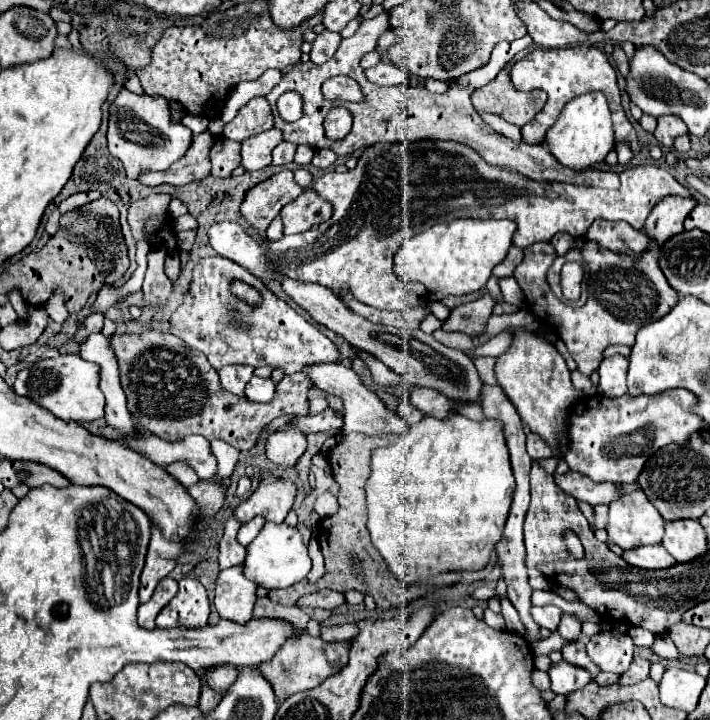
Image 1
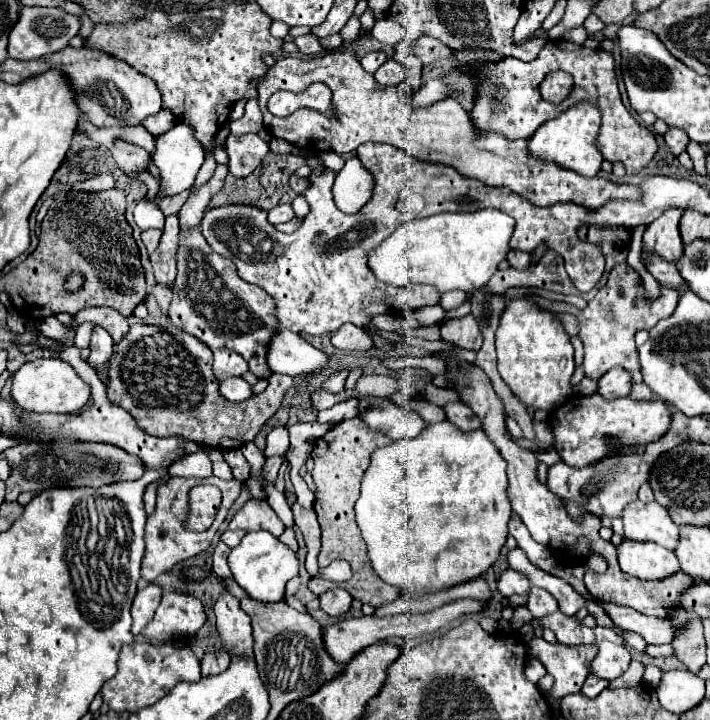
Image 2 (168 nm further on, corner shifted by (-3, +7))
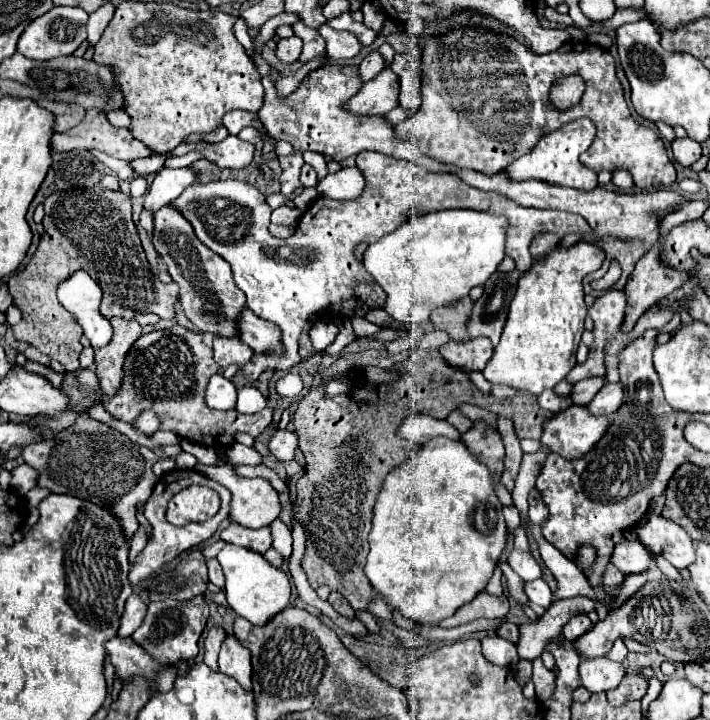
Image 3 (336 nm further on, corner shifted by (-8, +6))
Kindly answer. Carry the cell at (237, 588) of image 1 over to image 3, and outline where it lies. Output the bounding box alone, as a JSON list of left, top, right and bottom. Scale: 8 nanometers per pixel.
[220,633,252,689]

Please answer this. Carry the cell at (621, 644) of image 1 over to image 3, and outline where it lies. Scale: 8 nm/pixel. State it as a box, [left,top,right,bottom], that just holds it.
[580,657,624,693]

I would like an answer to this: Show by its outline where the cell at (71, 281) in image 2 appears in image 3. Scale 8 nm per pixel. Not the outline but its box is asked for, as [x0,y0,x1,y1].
[58,269,112,349]

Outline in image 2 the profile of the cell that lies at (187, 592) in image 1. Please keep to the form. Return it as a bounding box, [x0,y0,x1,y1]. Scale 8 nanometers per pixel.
[143,592,207,642]

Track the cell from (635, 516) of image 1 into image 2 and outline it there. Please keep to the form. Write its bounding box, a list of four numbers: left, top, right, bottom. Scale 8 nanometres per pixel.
[623,500,679,550]

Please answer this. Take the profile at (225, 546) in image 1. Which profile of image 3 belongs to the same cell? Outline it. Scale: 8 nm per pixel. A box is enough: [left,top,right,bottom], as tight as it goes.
[208,559,224,587]

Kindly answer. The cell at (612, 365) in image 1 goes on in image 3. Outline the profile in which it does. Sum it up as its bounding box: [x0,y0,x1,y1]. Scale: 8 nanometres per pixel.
[588,383,626,415]

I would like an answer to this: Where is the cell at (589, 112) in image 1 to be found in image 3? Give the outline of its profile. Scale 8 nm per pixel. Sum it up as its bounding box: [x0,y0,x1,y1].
[506,117,598,189]

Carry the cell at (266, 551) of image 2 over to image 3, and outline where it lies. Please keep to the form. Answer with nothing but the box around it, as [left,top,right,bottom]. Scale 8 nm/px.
[218,545,292,625]

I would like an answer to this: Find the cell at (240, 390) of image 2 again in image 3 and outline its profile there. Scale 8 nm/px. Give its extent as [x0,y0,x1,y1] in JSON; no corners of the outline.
[206,373,236,411]

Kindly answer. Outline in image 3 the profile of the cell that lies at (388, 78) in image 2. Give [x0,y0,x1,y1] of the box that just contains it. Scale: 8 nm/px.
[346,67,398,115]

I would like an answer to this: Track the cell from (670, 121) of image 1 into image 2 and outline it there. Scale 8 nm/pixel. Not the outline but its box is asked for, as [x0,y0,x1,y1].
[665,128,689,156]

